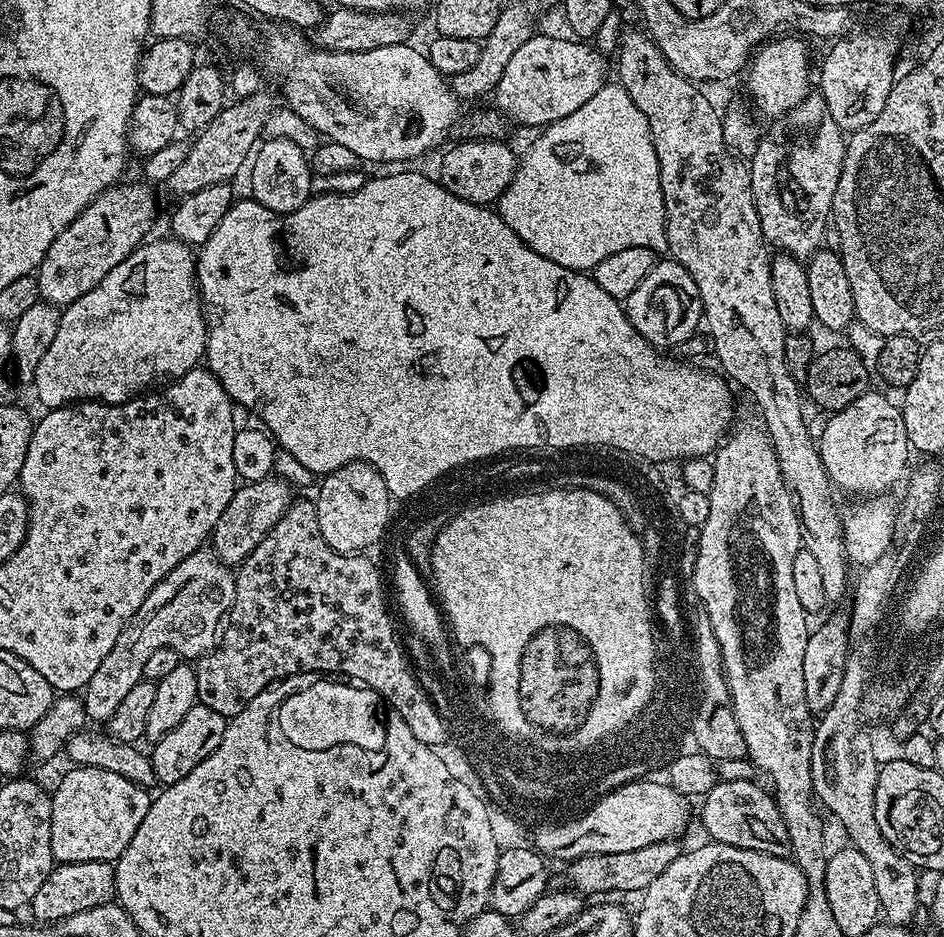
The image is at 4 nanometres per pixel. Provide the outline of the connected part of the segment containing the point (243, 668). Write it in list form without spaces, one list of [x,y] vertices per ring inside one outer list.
[[[293,499],[286,510],[286,514],[282,518],[278,518],[278,522],[272,527],[270,534],[266,534],[266,538],[262,538],[262,542],[258,542],[258,546],[254,546],[252,553],[235,569],[236,589],[234,590],[234,602],[232,603],[232,611],[226,617],[226,627],[223,629],[222,639],[207,656],[199,657],[194,664],[196,677],[198,678],[199,703],[210,706],[210,710],[218,710],[218,714],[222,714],[226,718],[231,718],[237,716],[259,692],[265,692],[266,689],[273,687],[277,682],[287,681],[289,679],[287,676],[300,678],[303,672],[335,674],[337,677],[347,678],[357,685],[366,687],[372,692],[377,692],[381,696],[383,703],[387,707],[389,704],[400,715],[397,716],[399,723],[410,726],[410,734],[414,734],[414,738],[419,744],[440,746],[440,743],[444,740],[444,734],[446,736],[445,717],[416,679],[416,673],[409,661],[401,637],[399,635],[396,637],[396,628],[392,625],[392,616],[388,613],[387,602],[384,601],[384,584],[386,588],[386,580],[385,577],[384,580],[380,577],[380,572],[376,569],[376,564],[370,557],[371,555],[368,554],[349,554],[334,550],[328,545],[326,538],[322,538],[322,530],[318,530],[318,514],[316,513],[315,503],[311,499]]]

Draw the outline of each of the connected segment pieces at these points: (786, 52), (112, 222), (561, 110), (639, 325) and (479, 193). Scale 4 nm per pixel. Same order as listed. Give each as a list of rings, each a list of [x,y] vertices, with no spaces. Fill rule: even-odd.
[[[781,35],[760,44],[752,53],[746,65],[746,75],[751,103],[757,113],[760,111],[772,118],[786,116],[810,95],[808,79],[811,76],[813,79],[814,72],[808,69],[808,48],[803,42],[799,35]]]
[[[121,182],[105,190],[78,214],[78,218],[74,218],[74,222],[70,222],[70,226],[66,226],[66,230],[62,230],[62,234],[58,234],[58,238],[54,238],[54,242],[50,242],[50,250],[46,250],[35,273],[43,303],[73,304],[82,298],[82,294],[90,294],[118,262],[145,243],[147,232],[156,220],[156,196],[151,192],[152,188],[144,184]]]
[[[533,34],[526,46],[521,46],[514,53],[514,58],[510,58],[502,74],[502,82],[498,82],[494,93],[495,107],[509,121],[517,120],[536,129],[566,118],[566,114],[574,114],[574,110],[578,110],[578,106],[589,98],[594,98],[594,94],[598,94],[606,82],[605,53],[589,45],[587,48],[584,45],[587,43],[572,38],[563,40],[560,36],[540,35]]]
[[[671,258],[661,259],[642,278],[638,290],[630,294],[623,301],[624,313],[630,318],[634,330],[646,338],[652,347],[657,350],[669,350],[675,344],[688,340],[696,332],[696,327],[701,327],[704,307],[698,294],[698,286],[694,286],[694,278],[678,263]]]
[[[461,139],[461,144],[456,144],[444,157],[440,160],[440,173],[438,179],[440,184],[450,194],[454,194],[458,198],[462,198],[466,202],[474,202],[481,206],[492,206],[499,201],[500,195],[510,186],[510,182],[516,173],[518,163],[517,153],[512,153],[512,148],[508,144],[504,144],[499,140],[470,140]]]

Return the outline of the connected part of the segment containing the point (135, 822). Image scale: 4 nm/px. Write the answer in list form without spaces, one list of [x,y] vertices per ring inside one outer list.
[[[69,767],[69,772],[60,780],[56,792],[51,793],[52,813],[50,814],[50,850],[56,864],[70,862],[98,862],[106,860],[115,862],[130,846],[130,838],[142,826],[142,818],[146,818],[146,810],[150,810],[153,797],[149,789],[140,784],[122,778],[122,774],[110,774],[110,770],[97,768]]]

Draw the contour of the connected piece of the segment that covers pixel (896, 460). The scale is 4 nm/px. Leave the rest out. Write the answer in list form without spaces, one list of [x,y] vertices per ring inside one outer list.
[[[869,390],[854,398],[846,410],[831,413],[827,419],[820,436],[818,432],[818,447],[828,479],[839,491],[841,488],[856,496],[852,498],[876,498],[894,487],[900,475],[902,480],[910,445],[904,413],[897,405],[895,408],[882,393]]]

